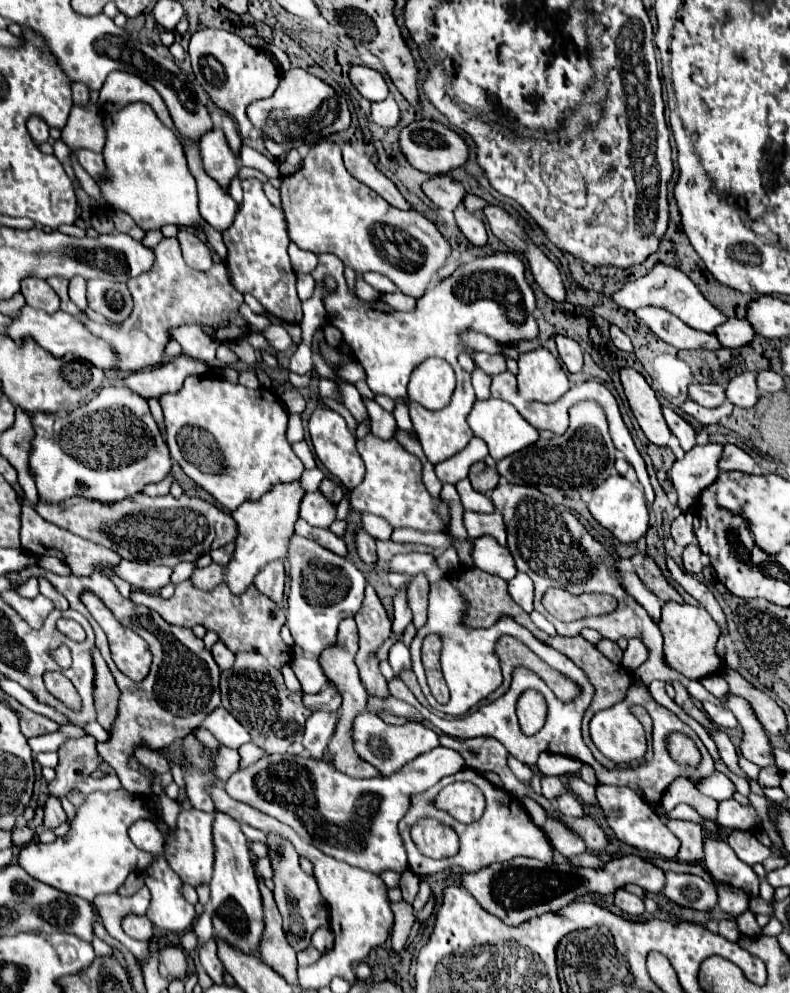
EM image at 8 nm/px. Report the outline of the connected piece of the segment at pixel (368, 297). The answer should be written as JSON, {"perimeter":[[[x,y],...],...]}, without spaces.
{"perimeter":[[[358,278],[358,282],[356,282],[356,296],[360,300],[364,300],[364,302],[376,302],[376,300],[380,300],[380,292],[376,292],[372,286],[368,286],[362,278]]]}

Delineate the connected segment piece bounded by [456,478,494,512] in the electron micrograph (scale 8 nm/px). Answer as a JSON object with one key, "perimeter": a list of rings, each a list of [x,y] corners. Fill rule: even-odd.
{"perimeter":[[[468,478],[460,480],[456,484],[456,488],[458,488],[458,494],[460,494],[464,510],[472,510],[472,512],[494,512],[494,504],[492,504],[490,496],[476,492],[472,488],[472,484],[470,484]]]}

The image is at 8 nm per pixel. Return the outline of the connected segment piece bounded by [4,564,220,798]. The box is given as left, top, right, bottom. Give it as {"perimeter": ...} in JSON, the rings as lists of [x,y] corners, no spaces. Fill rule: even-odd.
{"perimeter":[[[36,564],[26,566],[18,572],[8,572],[4,576],[14,586],[22,586],[30,578],[44,576],[70,602],[70,608],[80,612],[92,624],[92,628],[96,632],[96,646],[98,646],[102,658],[110,664],[110,670],[116,676],[118,688],[122,688],[120,708],[118,708],[118,724],[114,726],[114,732],[110,734],[110,740],[106,744],[98,742],[98,752],[116,770],[122,786],[130,794],[140,796],[140,798],[148,798],[150,792],[152,792],[152,788],[150,788],[152,780],[146,774],[132,770],[128,766],[128,758],[132,758],[134,748],[138,748],[140,744],[144,744],[146,748],[152,748],[152,750],[162,750],[162,748],[170,746],[174,740],[180,740],[186,734],[190,734],[192,730],[196,730],[198,724],[206,718],[206,712],[220,706],[220,668],[214,662],[210,650],[204,648],[202,640],[196,638],[190,628],[172,626],[166,620],[162,620],[162,616],[156,614],[154,610],[150,610],[146,606],[138,606],[128,598],[122,598],[116,592],[112,580],[108,580],[104,576],[98,576],[98,574],[92,574],[92,576],[74,576],[74,574],[58,576],[54,572],[48,572],[40,566],[36,566]],[[84,590],[94,592],[104,602],[104,606],[116,616],[116,620],[120,624],[126,624],[130,630],[134,630],[138,636],[142,636],[148,642],[150,652],[152,652],[152,666],[150,666],[148,676],[142,682],[130,680],[112,662],[106,634],[102,632],[102,628],[98,626],[98,622],[94,620],[94,616],[90,614],[90,610],[82,602]]]}

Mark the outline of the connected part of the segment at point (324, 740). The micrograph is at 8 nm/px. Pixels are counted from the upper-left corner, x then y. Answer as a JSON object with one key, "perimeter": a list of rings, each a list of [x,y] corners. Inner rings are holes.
{"perimeter":[[[314,712],[306,720],[306,730],[304,730],[304,748],[306,754],[314,760],[320,760],[324,756],[324,750],[328,746],[328,740],[336,728],[336,714],[328,712]]]}

